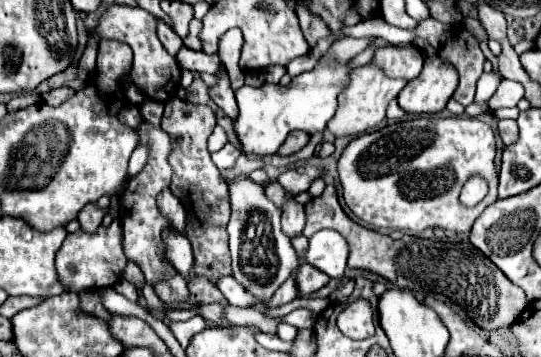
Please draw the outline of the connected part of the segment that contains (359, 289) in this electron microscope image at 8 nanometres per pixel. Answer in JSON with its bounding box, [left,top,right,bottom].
[349,277,378,301]

